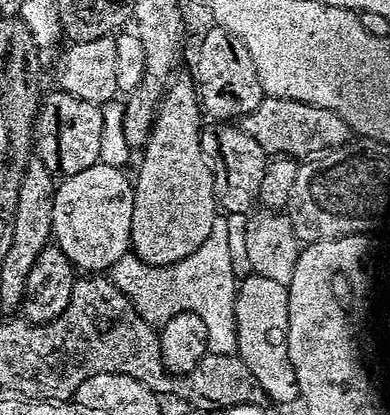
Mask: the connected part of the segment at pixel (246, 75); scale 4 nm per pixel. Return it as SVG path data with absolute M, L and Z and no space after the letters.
M212 25L200 36L200 44L192 55L190 78L200 96L200 105L205 112L212 114L216 121L236 121L250 113L265 99L254 61L246 45L236 35L231 35L224 27Z

